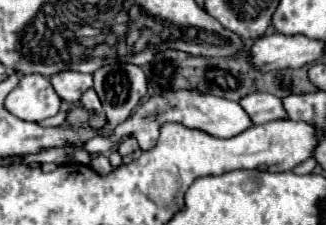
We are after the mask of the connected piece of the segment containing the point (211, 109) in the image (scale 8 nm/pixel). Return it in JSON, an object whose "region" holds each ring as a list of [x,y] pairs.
{"region":[[[183,89],[183,91],[171,91],[169,95],[147,97],[135,109],[135,113],[113,131],[111,137],[107,137],[107,139],[103,139],[103,137],[89,139],[85,145],[81,145],[81,149],[85,149],[91,155],[99,155],[99,153],[109,151],[111,145],[117,139],[121,139],[123,135],[131,135],[131,137],[135,137],[139,141],[139,147],[143,151],[149,151],[151,147],[155,147],[155,143],[159,139],[161,125],[165,125],[165,123],[181,123],[187,129],[199,129],[199,131],[205,131],[205,133],[209,133],[213,137],[221,137],[221,139],[223,137],[235,137],[241,131],[245,131],[247,127],[251,127],[251,119],[241,109],[239,103],[227,101],[227,99],[219,99],[215,95],[199,95],[199,91],[187,91],[187,89]]]}

